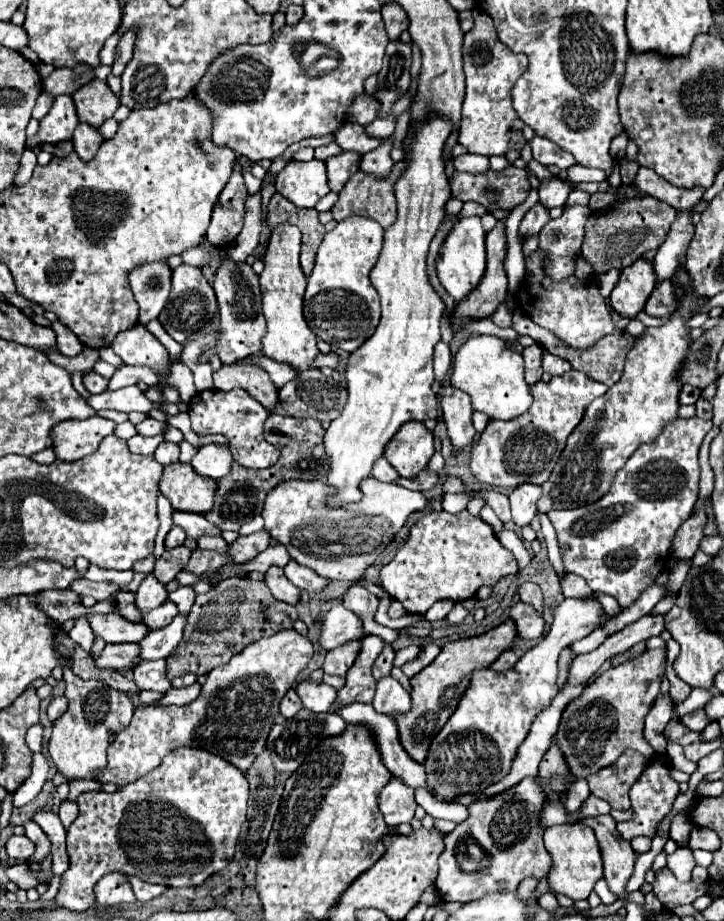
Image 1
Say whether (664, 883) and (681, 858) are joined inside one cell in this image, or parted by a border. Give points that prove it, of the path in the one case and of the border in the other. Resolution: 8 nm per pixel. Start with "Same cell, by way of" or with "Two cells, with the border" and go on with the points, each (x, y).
Two cells, with the border (666, 865), (669, 865), (669, 868), (675, 873), (675, 876), (677, 877), (677, 880), (679, 880), (679, 882), (692, 882)

